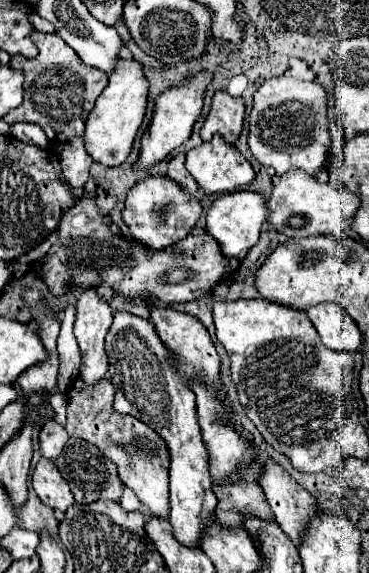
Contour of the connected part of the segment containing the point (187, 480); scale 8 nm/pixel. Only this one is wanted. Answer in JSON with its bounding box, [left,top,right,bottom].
[105,311,217,547]

